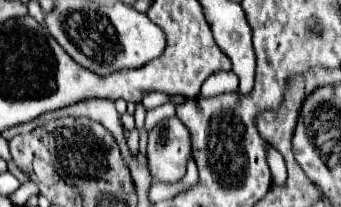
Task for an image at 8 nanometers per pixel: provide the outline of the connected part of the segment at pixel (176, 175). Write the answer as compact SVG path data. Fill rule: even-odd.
M171 117L163 121L159 127L155 127L149 133L147 153L149 153L149 171L153 177L157 177L157 181L179 181L185 175L187 161L193 157L189 129L185 129L179 117Z

